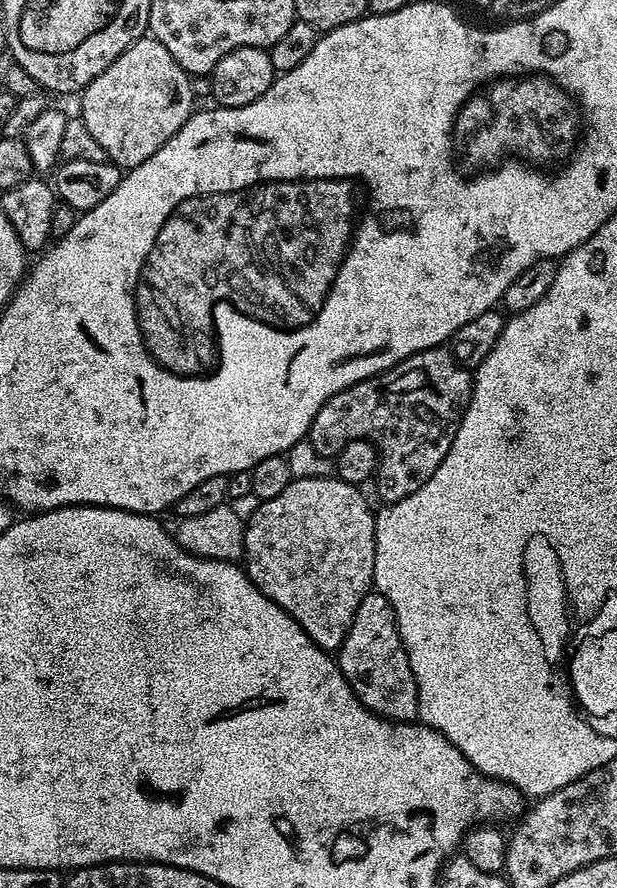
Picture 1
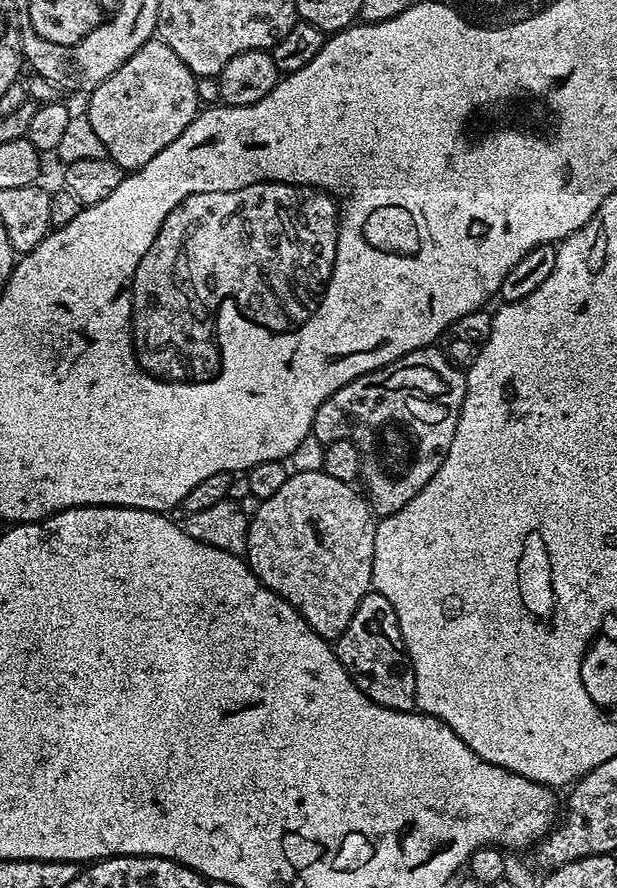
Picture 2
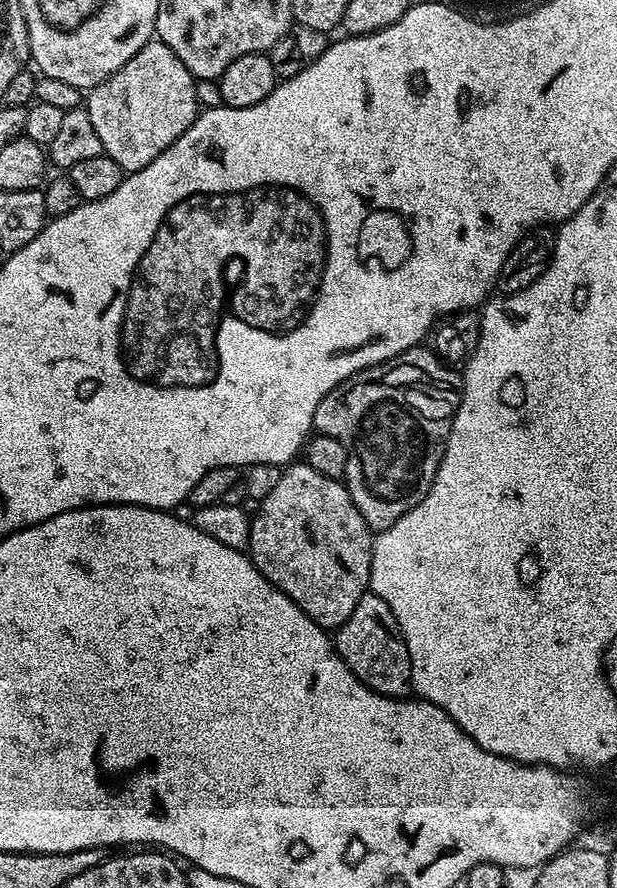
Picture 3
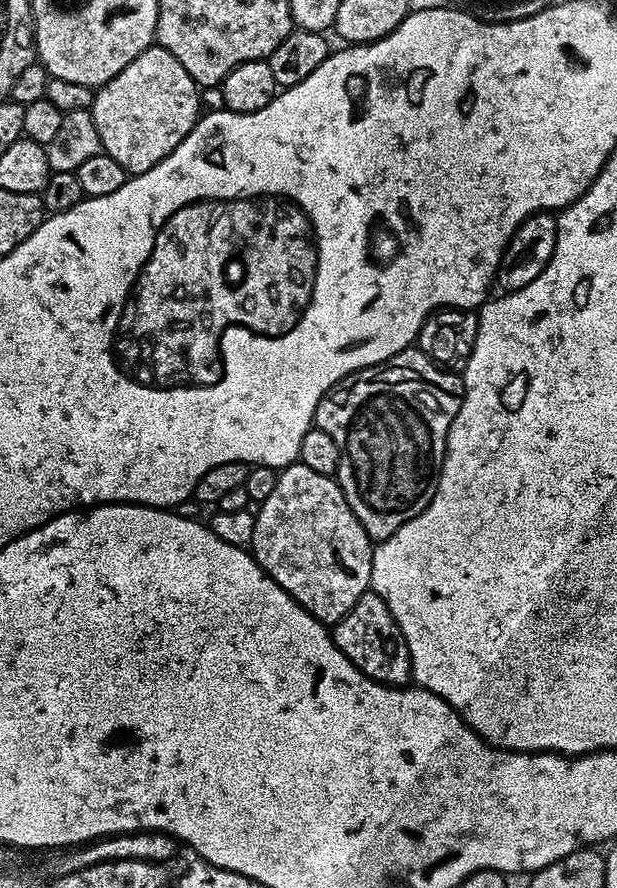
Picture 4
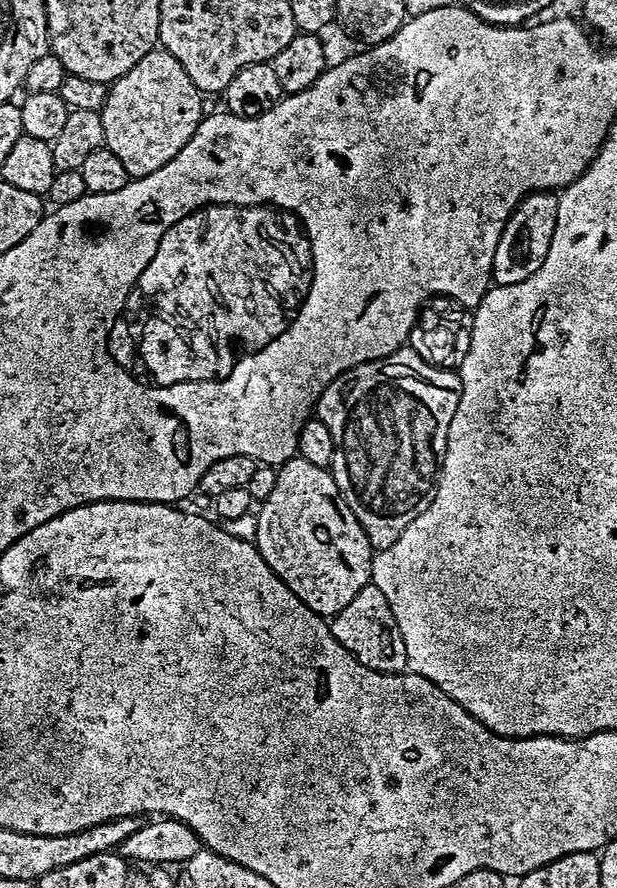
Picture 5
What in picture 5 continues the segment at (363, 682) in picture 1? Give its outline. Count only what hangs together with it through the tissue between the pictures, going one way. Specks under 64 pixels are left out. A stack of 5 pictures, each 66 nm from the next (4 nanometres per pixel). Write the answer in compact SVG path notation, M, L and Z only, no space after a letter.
M368 583L354 594L354 598L338 614L331 617L330 627L334 638L362 666L366 666L375 672L395 672L397 674L408 668L408 659L406 658L406 642L402 642L402 630L398 630L398 622L394 622L394 610L390 610L390 602L386 602L386 594L378 590L378 586Z

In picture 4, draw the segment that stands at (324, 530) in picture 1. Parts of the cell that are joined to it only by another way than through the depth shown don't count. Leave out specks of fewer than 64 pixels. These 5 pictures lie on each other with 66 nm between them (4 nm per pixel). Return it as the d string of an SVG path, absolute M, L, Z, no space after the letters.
M301 462L289 464L288 467L279 469L277 476L280 477L277 478L276 485L269 490L268 497L264 496L261 499L261 509L255 516L256 520L254 522L253 540L250 545L250 551L270 579L278 582L278 586L282 586L282 590L289 592L314 619L321 620L326 626L334 626L343 616L350 614L354 602L358 602L358 598L362 598L362 594L369 591L372 582L372 549L374 547L374 541L366 534L362 522L358 522L354 510L350 510L350 506L344 497L344 492L332 476L323 476Z

